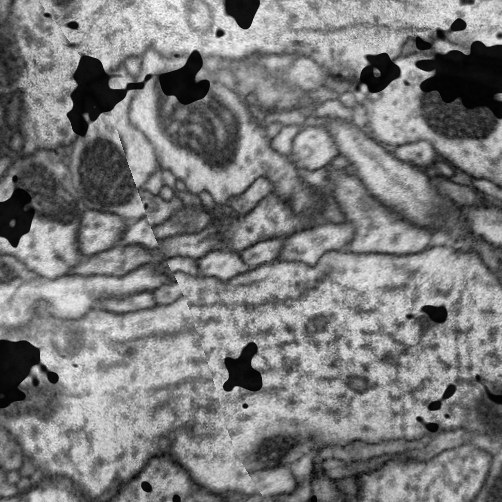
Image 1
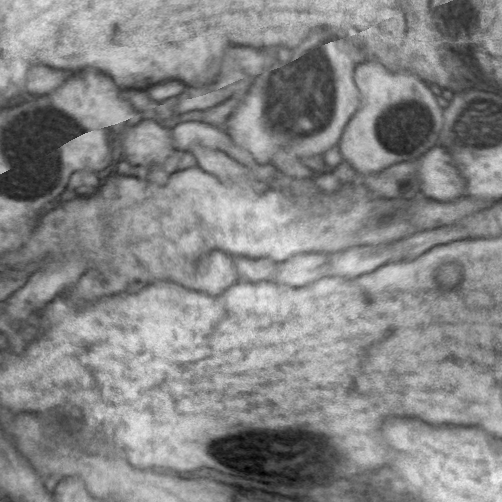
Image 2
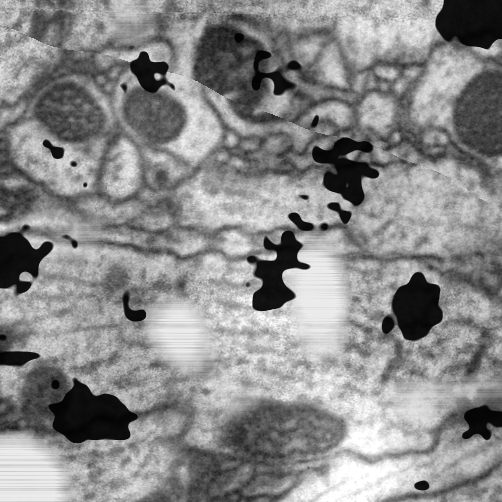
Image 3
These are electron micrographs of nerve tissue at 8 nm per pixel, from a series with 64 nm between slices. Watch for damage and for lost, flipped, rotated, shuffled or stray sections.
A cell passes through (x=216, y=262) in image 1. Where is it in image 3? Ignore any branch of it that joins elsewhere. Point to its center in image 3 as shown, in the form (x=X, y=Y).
(x=234, y=244)

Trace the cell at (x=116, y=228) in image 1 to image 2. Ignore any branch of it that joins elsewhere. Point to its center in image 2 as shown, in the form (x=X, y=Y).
(x=439, y=180)

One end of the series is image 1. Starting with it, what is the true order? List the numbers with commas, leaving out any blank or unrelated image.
1, 2, 3

